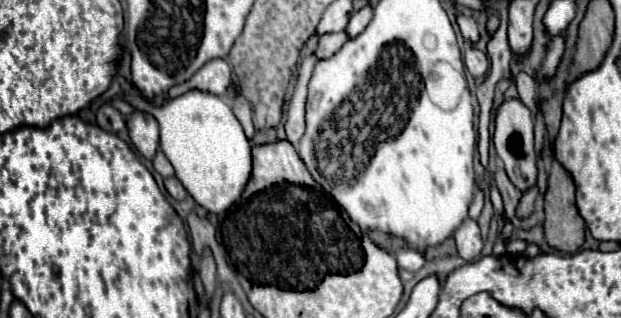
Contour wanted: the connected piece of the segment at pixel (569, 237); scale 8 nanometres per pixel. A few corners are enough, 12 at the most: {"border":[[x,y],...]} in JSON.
{"border":[[557,161],[547,179],[547,243],[577,253],[585,223],[573,179]]}

